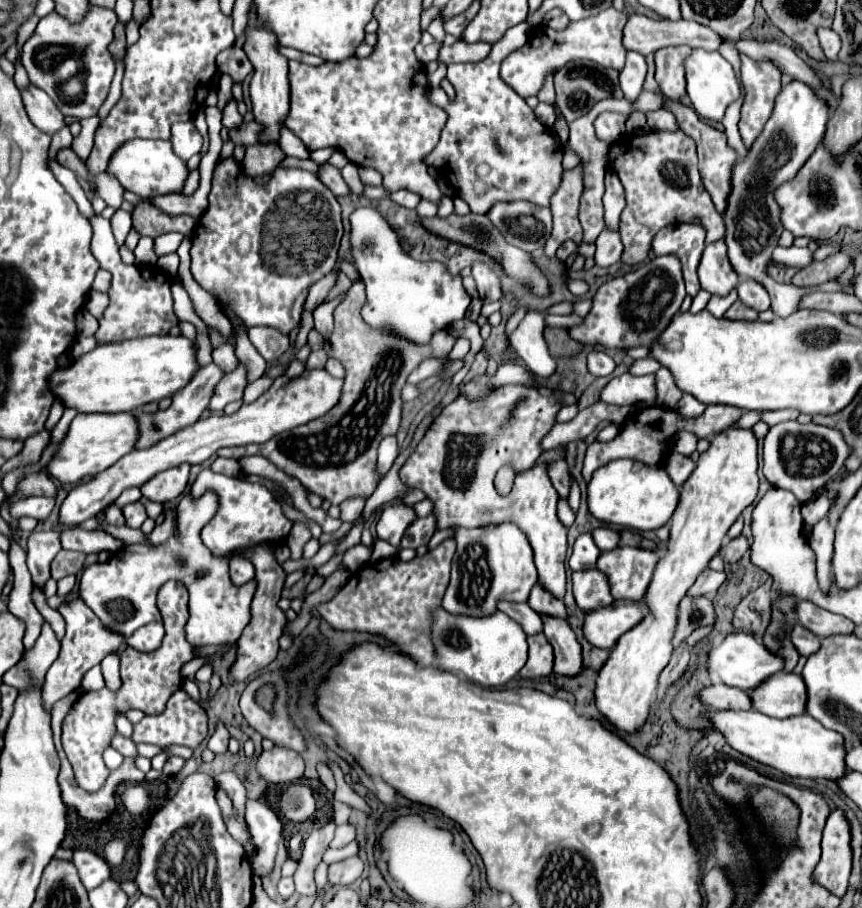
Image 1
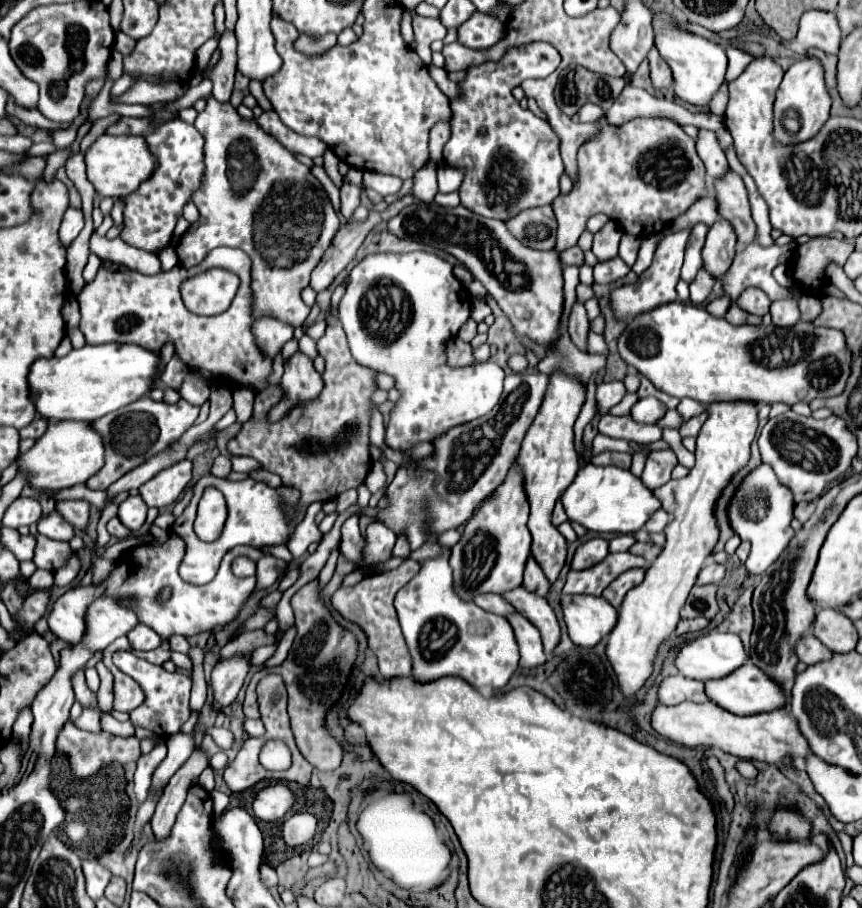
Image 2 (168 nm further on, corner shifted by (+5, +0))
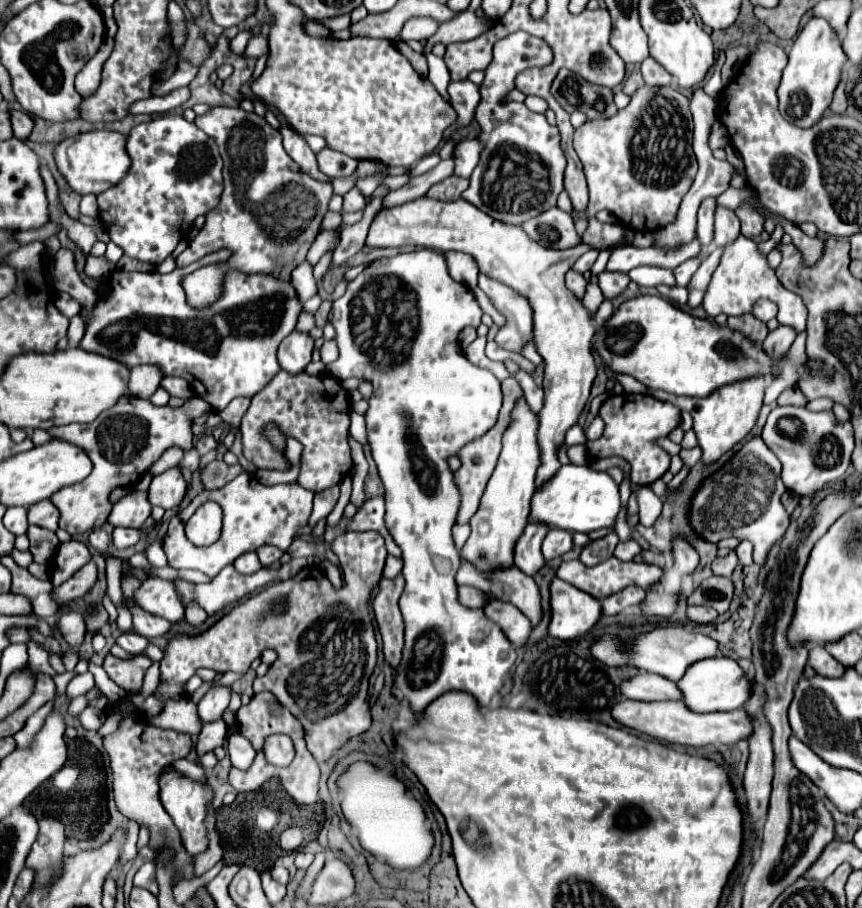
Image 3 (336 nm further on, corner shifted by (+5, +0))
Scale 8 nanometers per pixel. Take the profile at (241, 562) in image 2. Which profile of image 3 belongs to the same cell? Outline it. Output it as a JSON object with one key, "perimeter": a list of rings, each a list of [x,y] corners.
{"perimeter":[[[250,552],[250,554],[242,554],[242,558],[238,558],[234,562],[234,568],[240,572],[240,574],[254,574],[256,570],[262,568],[256,552]]]}

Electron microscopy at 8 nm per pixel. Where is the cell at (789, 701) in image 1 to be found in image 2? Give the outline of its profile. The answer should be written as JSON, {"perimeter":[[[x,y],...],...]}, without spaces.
{"perimeter":[[[750,662],[746,666],[740,666],[738,670],[734,670],[734,674],[728,674],[726,678],[718,678],[716,682],[704,682],[704,690],[710,702],[738,716],[768,712],[768,710],[782,708],[786,704],[786,692],[776,682],[770,682],[770,678]]]}

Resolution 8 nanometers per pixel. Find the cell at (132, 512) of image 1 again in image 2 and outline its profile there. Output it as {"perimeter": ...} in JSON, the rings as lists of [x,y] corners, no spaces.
{"perimeter":[[[128,496],[120,506],[118,506],[118,518],[128,530],[140,530],[146,522],[146,510],[148,506],[140,496]]]}

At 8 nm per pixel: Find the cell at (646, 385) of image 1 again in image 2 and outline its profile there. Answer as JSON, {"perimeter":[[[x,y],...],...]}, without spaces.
{"perimeter":[[[604,382],[598,386],[596,390],[596,402],[598,402],[598,410],[600,416],[608,414],[612,406],[616,406],[626,394],[626,388],[622,382]]]}

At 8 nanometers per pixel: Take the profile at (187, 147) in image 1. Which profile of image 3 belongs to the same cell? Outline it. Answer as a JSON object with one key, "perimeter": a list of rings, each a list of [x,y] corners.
{"perimeter":[[[162,116],[146,124],[138,124],[132,128],[128,136],[126,150],[130,150],[132,168],[122,186],[114,186],[102,194],[98,194],[100,204],[100,220],[104,230],[110,234],[110,240],[118,244],[126,256],[162,264],[166,256],[170,256],[182,236],[190,230],[194,218],[198,214],[206,214],[218,204],[222,194],[222,158],[218,148],[210,136],[196,128],[194,122],[188,122],[184,116]]]}

